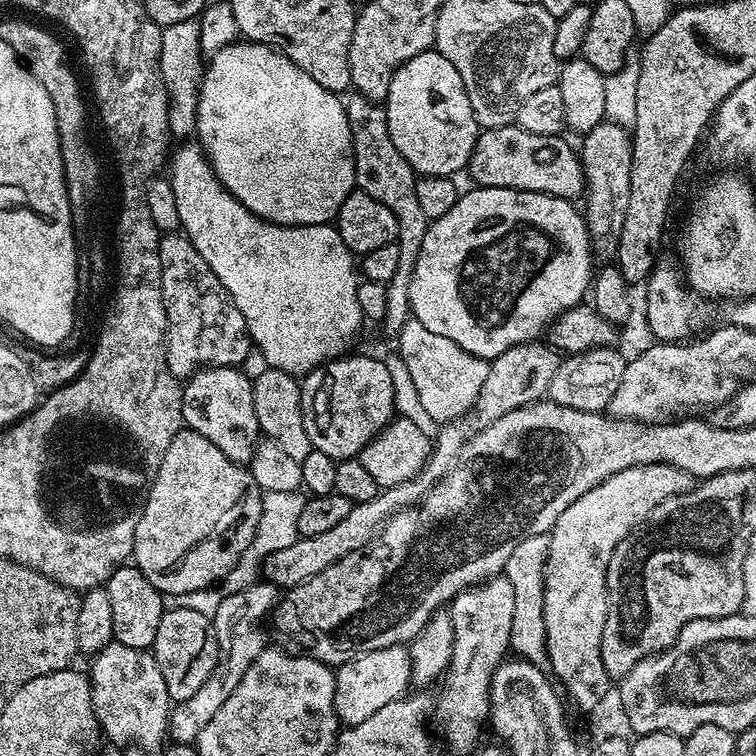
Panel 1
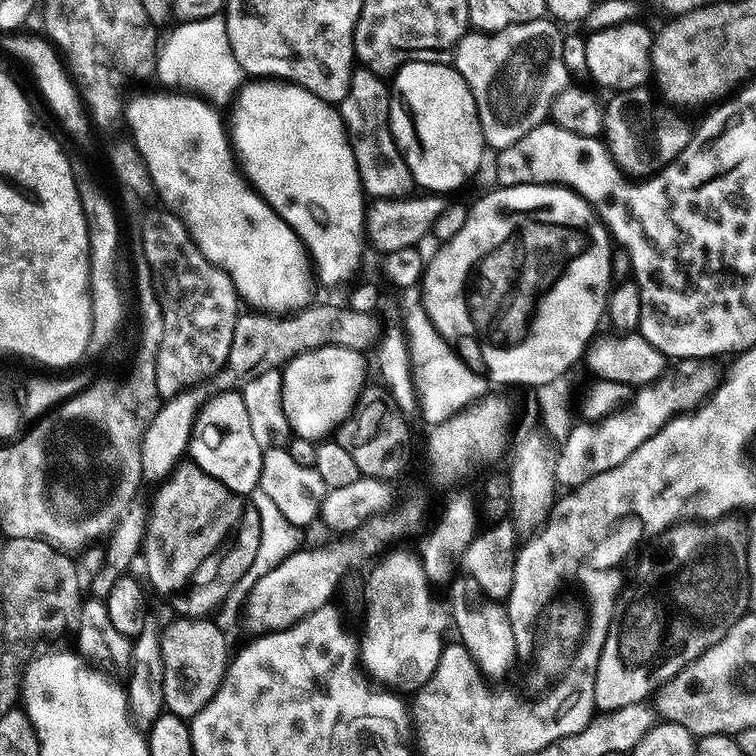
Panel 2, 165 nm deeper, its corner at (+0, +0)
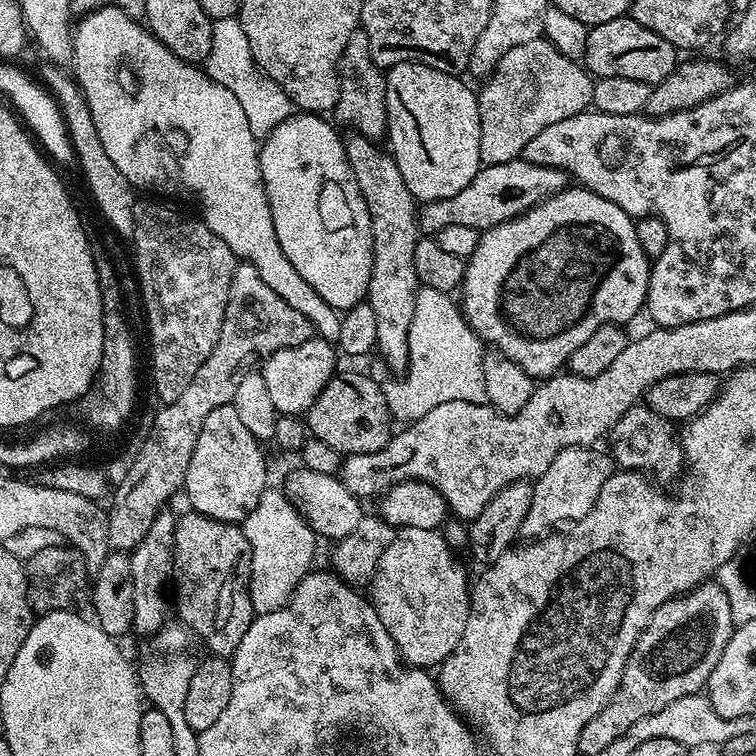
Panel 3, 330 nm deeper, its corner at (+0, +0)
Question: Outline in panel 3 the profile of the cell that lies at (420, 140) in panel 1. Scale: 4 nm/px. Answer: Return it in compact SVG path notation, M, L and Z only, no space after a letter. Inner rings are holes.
M394 64L387 69L384 77L386 82L386 110L388 111L388 130L386 133L387 147L390 149L392 156L396 159L398 170L402 170L402 178L406 178L406 186L410 194L417 202L427 202L430 200L441 200L450 198L450 194L458 194L462 186L466 186L476 177L482 165L480 163L480 102L475 91L471 92L460 76L451 76L442 70L434 70L425 64Z

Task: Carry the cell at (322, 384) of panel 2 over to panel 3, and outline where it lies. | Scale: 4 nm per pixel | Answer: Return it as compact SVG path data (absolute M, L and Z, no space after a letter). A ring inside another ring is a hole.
M313 338L302 342L300 346L280 348L263 361L262 371L266 378L266 387L279 415L300 416L307 413L308 407L318 398L318 394L322 394L326 382L330 382L330 378L337 375L338 352L329 341L328 344L324 338Z

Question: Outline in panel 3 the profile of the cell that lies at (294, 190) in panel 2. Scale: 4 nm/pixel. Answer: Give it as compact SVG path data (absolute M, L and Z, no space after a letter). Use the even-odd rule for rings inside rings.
M293 114L279 124L272 133L263 137L262 143L259 145L260 173L262 174L262 182L264 183L264 192L268 196L268 205L274 218L276 237L282 246L282 254L286 254L286 258L290 258L294 270L298 270L298 274L302 274L302 278L306 278L306 282L310 282L312 289L331 308L334 310L343 310L361 303L367 297L368 283L370 282L370 274L372 273L372 231L370 230L370 218L366 210L366 202L358 190L356 179L352 173L352 167L348 161L348 155L344 152L344 140L324 120L327 119L320 114Z

